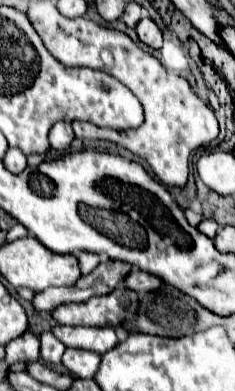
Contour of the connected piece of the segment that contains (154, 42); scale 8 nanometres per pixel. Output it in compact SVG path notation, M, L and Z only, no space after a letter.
M142 18L138 22L138 26L136 26L136 32L138 32L138 38L146 46L150 46L154 50L160 50L162 48L162 32L160 32L160 28L150 18Z

